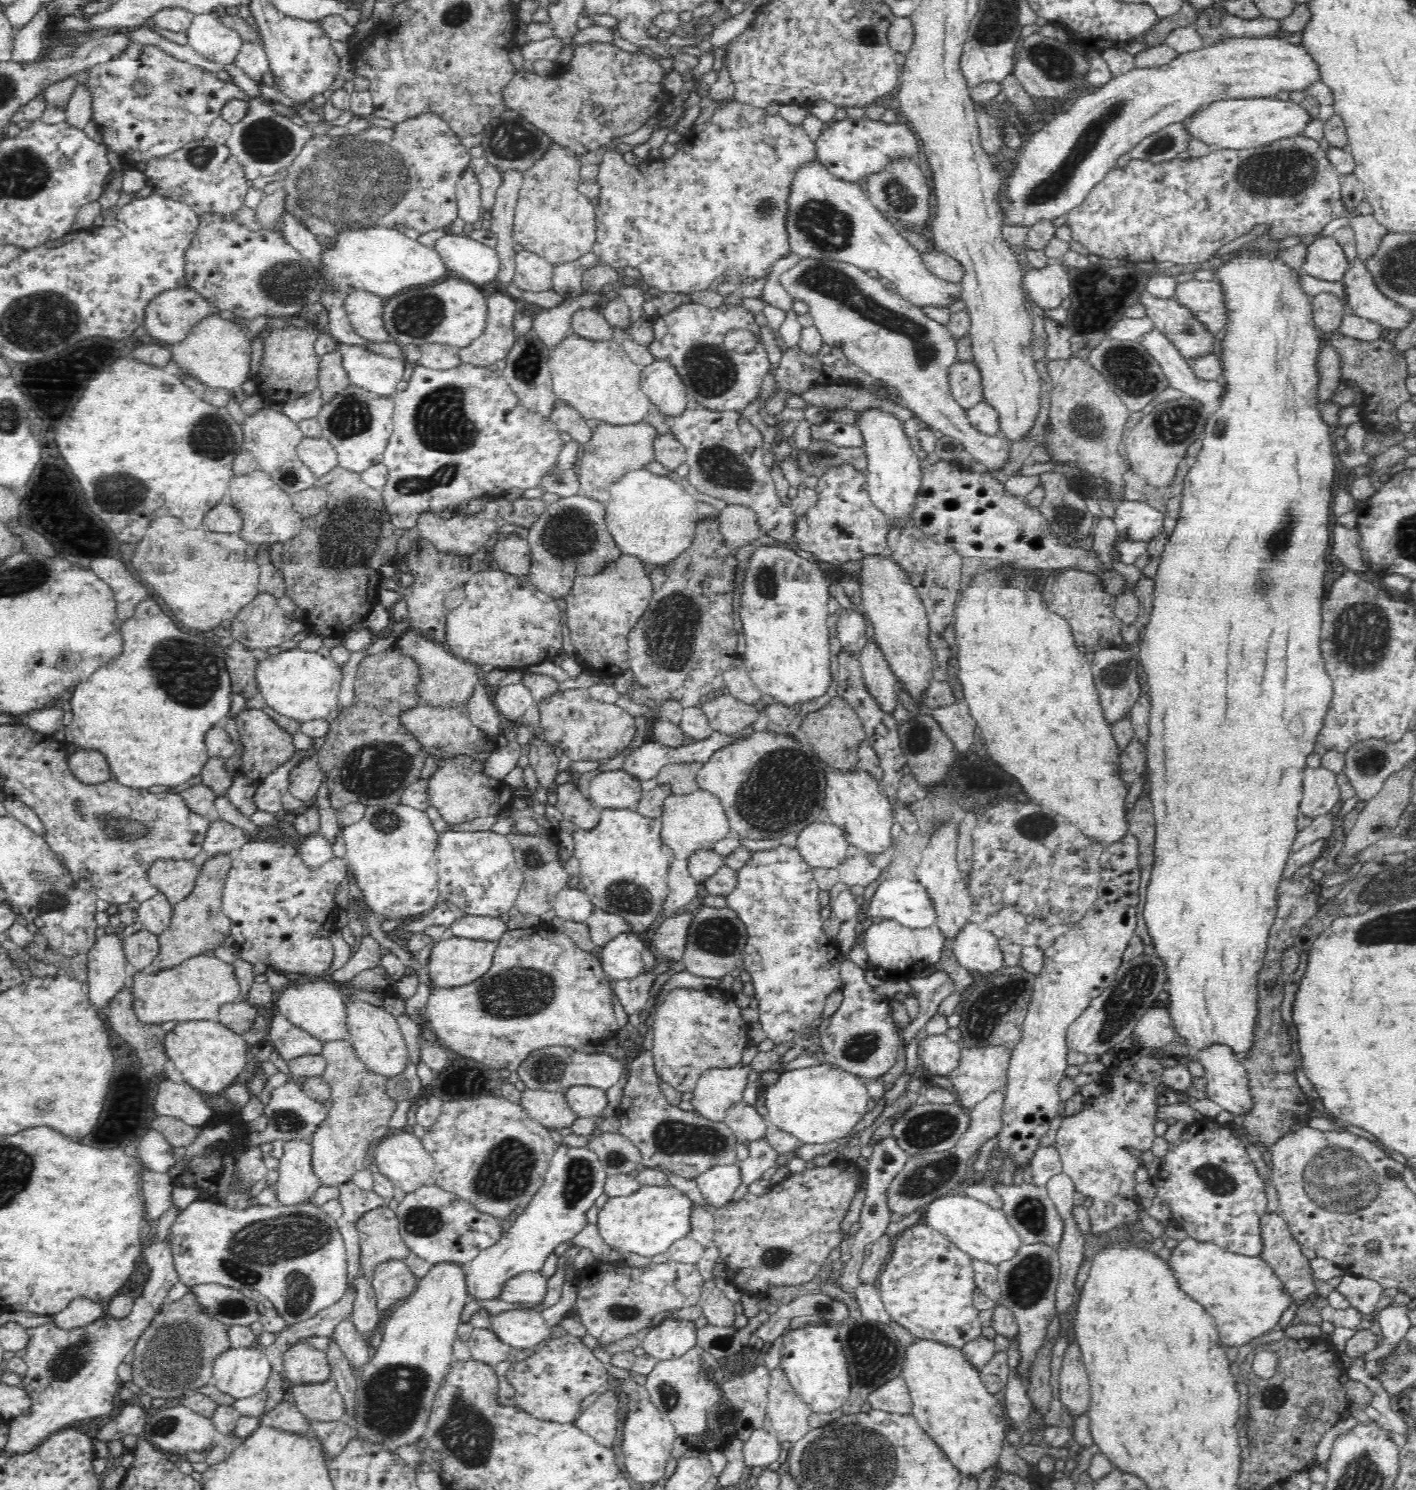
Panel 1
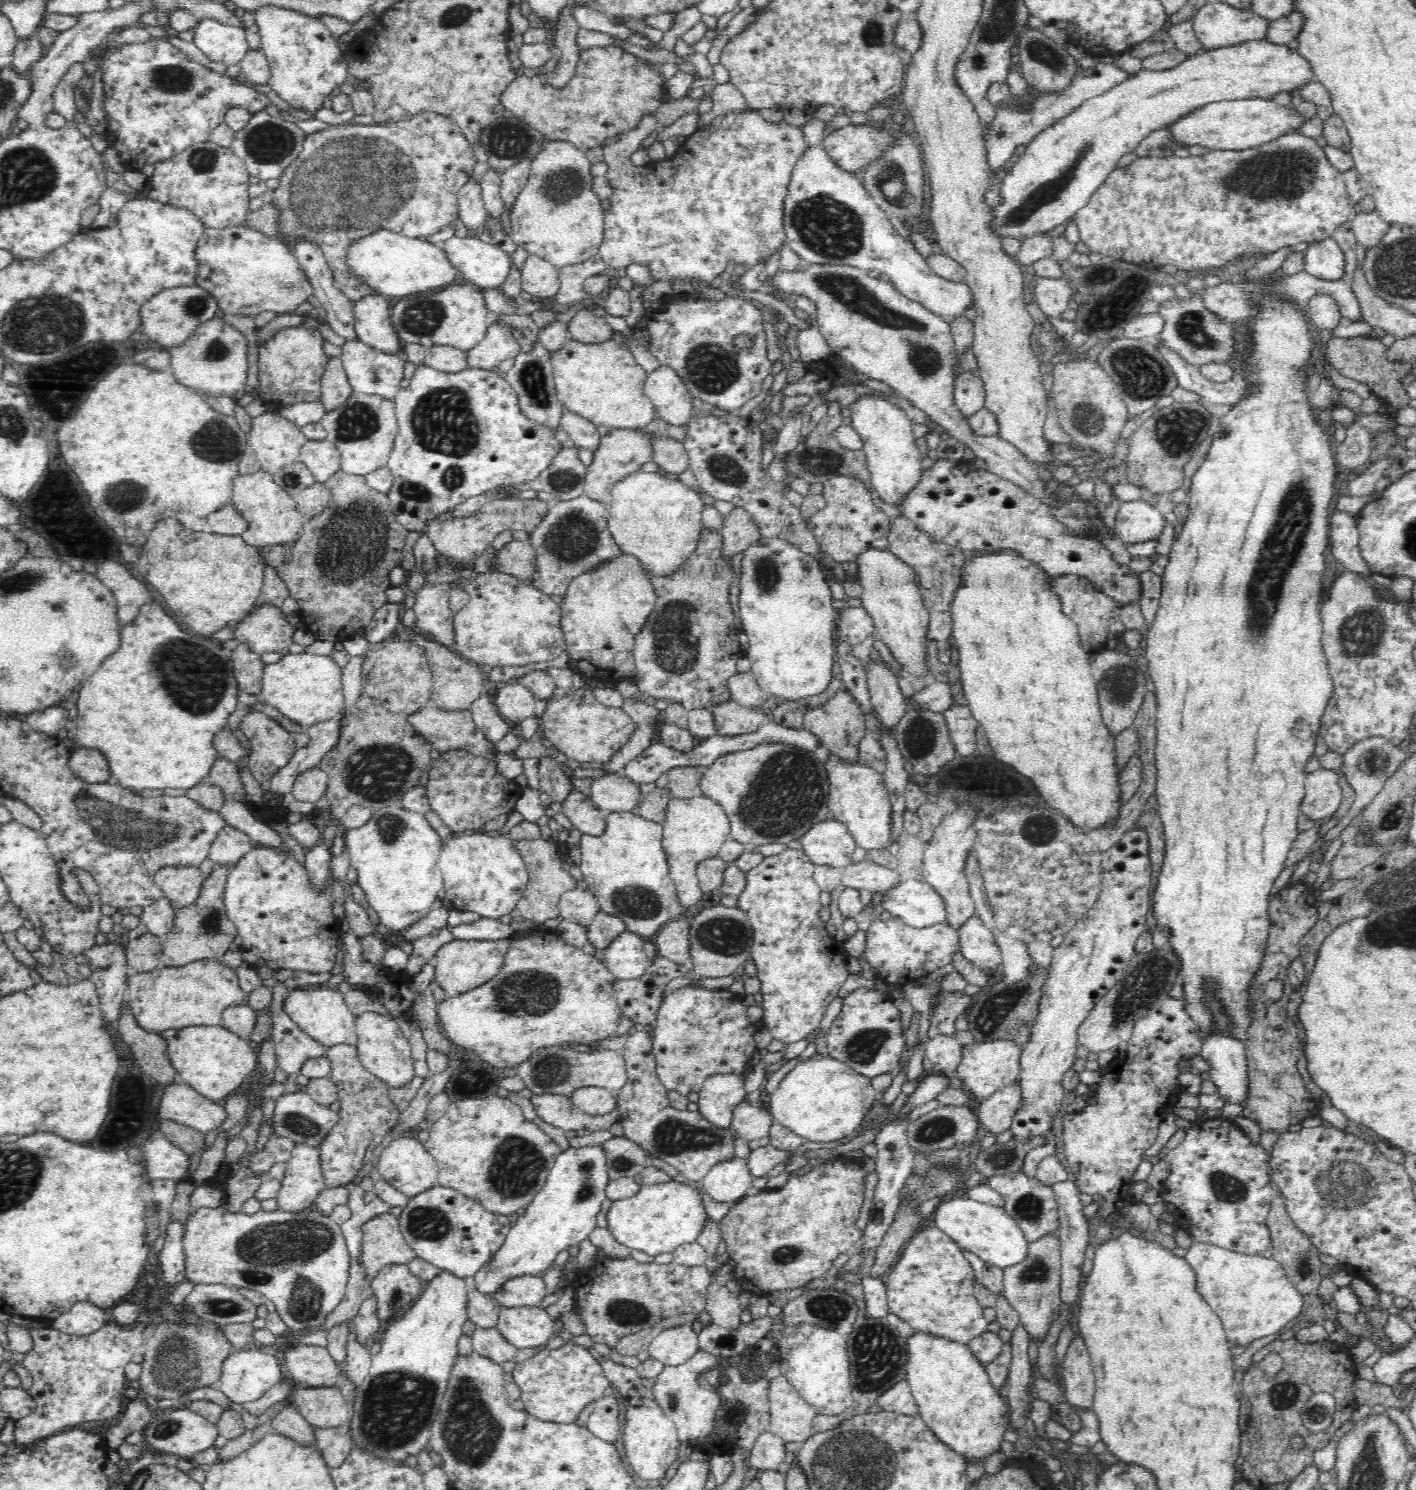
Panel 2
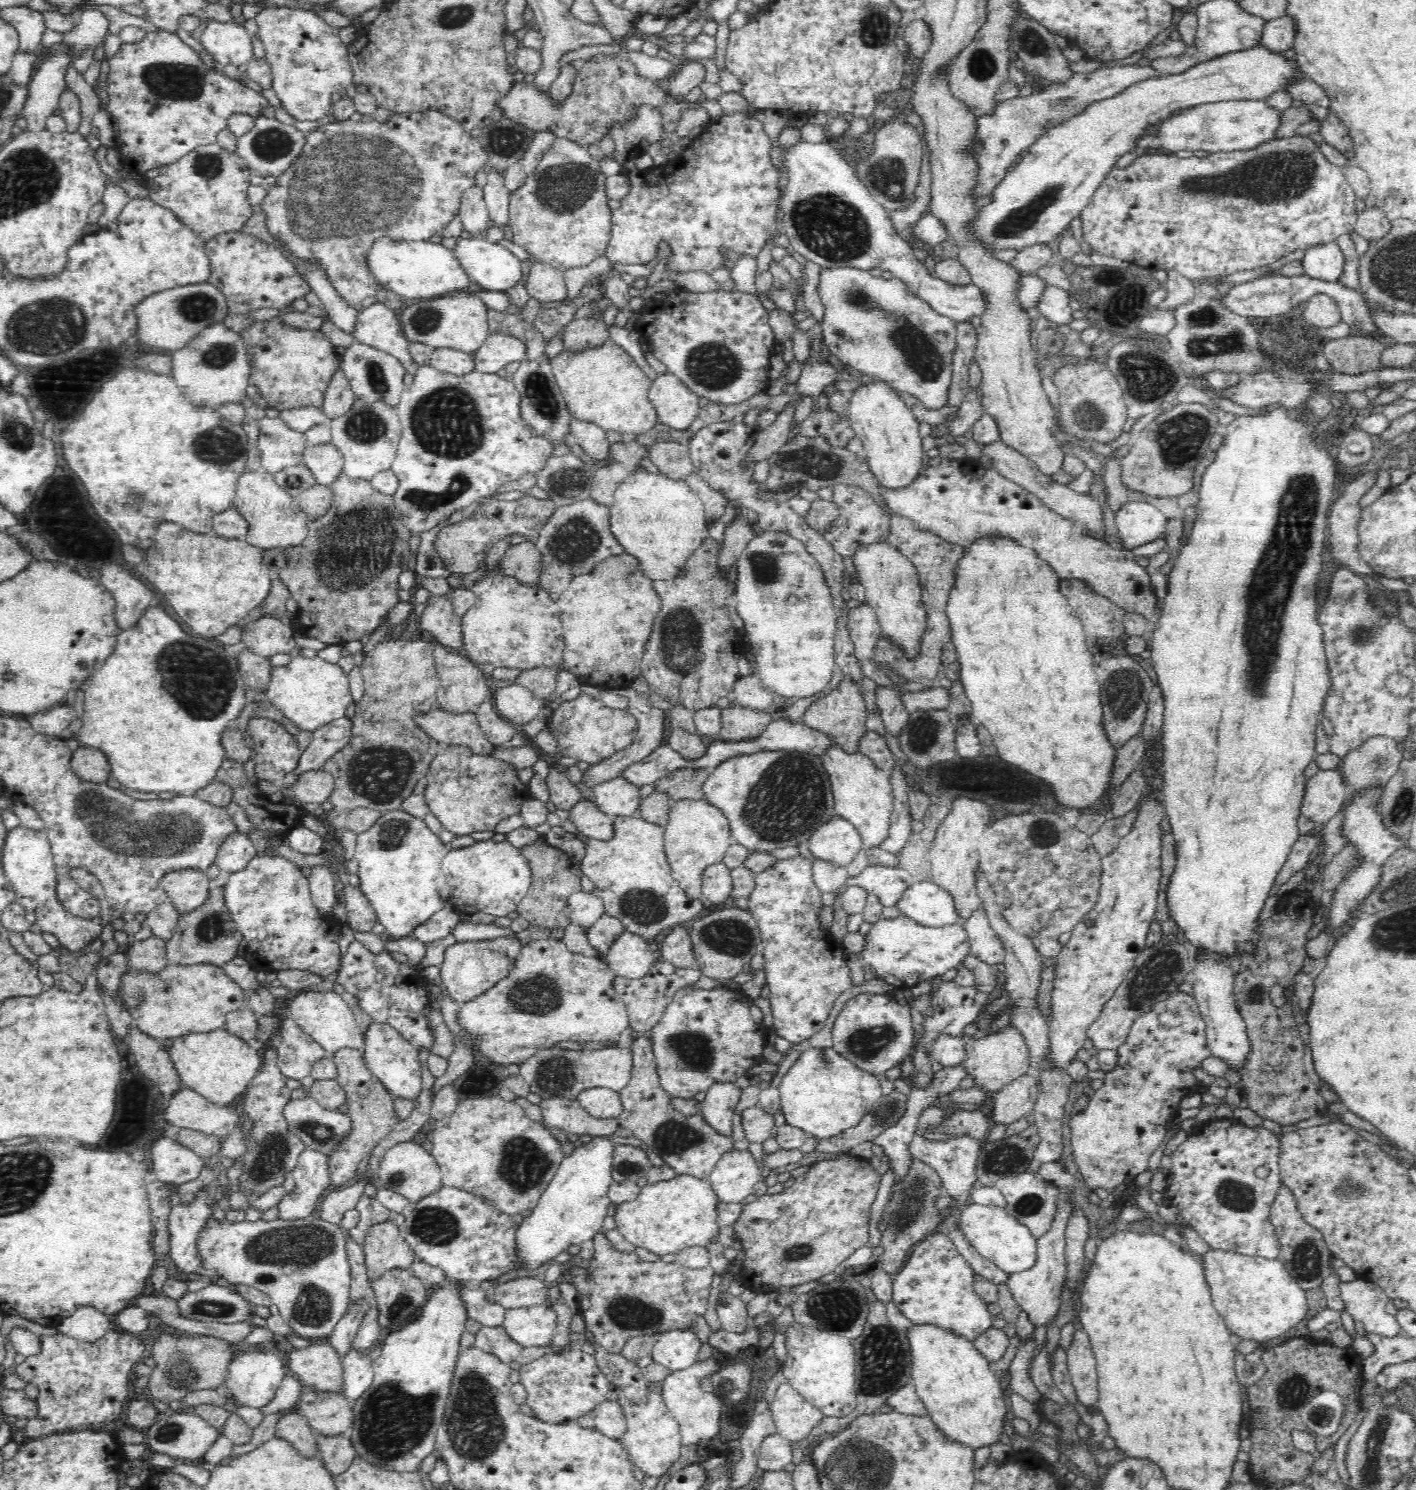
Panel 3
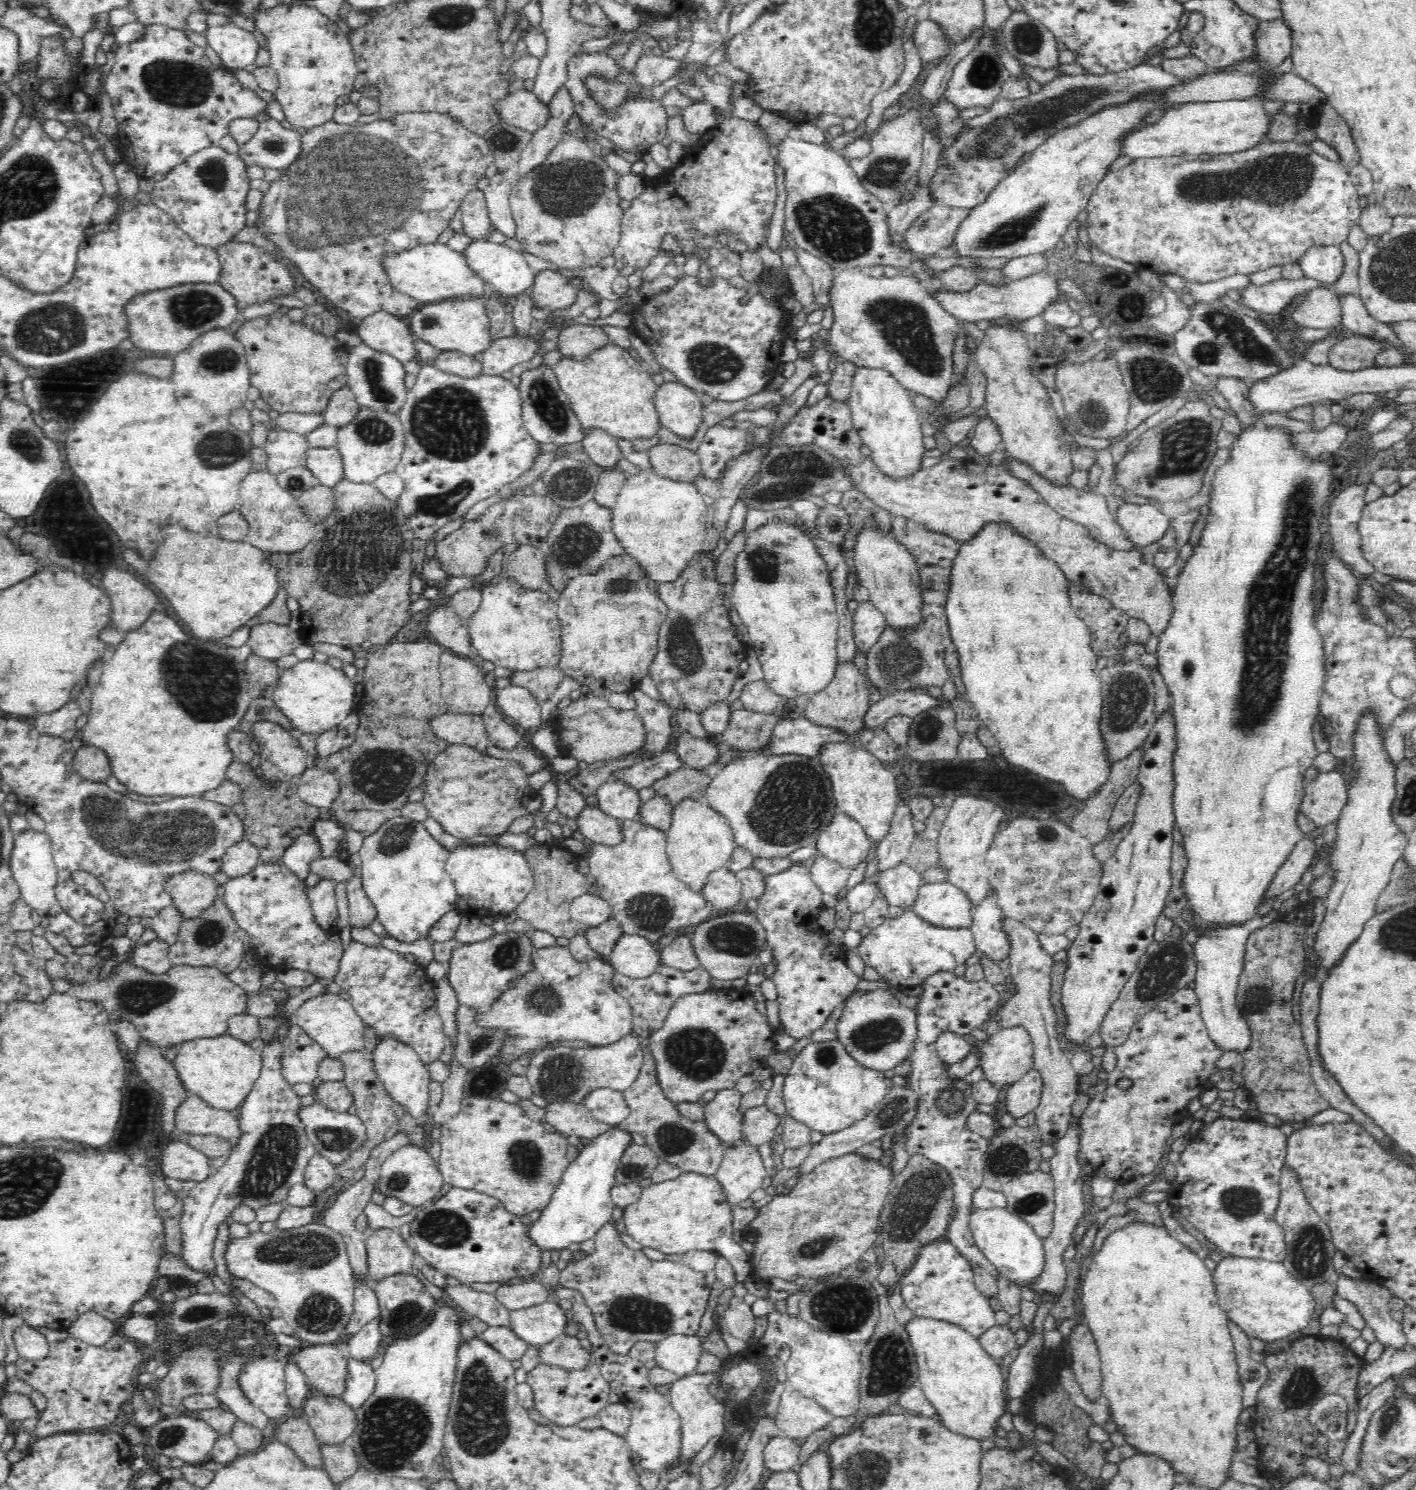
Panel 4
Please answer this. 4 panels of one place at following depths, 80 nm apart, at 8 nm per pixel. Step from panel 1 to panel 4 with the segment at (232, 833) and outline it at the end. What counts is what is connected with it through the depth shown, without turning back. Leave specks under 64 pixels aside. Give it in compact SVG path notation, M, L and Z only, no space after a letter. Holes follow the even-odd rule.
M246 838L234 841L219 860L219 870L230 878L250 872L250 869L260 862L259 850Z

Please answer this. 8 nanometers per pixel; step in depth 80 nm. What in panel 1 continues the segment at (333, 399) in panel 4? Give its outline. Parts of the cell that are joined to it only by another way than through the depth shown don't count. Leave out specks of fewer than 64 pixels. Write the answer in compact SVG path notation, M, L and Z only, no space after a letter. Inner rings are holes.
M338 349L320 356L318 386L323 402L331 399L334 393L337 393L348 383L350 383L348 373L344 369L342 353Z

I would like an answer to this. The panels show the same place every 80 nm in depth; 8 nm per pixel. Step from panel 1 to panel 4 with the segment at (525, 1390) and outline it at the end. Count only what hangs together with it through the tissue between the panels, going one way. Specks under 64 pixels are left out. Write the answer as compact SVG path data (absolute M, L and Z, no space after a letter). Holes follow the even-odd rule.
M592 1360L580 1370L566 1370L564 1366L552 1366L539 1361L532 1370L526 1372L526 1382L534 1394L534 1408L553 1425L577 1425L582 1420L595 1416L601 1408L611 1402L608 1398L611 1393L610 1385Z

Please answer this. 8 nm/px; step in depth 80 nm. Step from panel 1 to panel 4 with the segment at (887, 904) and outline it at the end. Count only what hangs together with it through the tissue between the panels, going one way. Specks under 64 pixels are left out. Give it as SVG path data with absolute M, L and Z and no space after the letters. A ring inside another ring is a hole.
M922 882L908 910L934 926L969 928L972 906L951 884Z

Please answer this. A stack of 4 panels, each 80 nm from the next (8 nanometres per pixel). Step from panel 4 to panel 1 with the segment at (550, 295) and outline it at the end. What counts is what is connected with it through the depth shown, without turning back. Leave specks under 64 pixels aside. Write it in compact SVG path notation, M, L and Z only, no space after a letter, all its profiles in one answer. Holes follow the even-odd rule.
M518 250L514 256L514 280L524 291L552 290L554 265L528 250Z

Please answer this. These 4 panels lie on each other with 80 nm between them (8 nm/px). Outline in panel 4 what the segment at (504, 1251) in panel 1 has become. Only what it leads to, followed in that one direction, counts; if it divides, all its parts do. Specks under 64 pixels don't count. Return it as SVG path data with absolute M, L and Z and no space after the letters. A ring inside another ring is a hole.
M615 1127L590 1140L588 1146L579 1147L578 1156L566 1166L560 1182L554 1186L548 1206L540 1210L536 1222L527 1226L526 1236L544 1254L546 1250L560 1252L570 1244L590 1240L610 1222L615 1209L610 1199L610 1190L616 1183L618 1164L632 1142L631 1134Z

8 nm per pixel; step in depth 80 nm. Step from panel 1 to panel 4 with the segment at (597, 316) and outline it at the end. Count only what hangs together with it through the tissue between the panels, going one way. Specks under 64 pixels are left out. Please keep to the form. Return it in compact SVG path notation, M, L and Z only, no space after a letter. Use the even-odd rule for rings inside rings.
M583 319L581 323L561 328L558 348L562 356L580 360L608 342L609 336L602 328L596 328L590 321Z

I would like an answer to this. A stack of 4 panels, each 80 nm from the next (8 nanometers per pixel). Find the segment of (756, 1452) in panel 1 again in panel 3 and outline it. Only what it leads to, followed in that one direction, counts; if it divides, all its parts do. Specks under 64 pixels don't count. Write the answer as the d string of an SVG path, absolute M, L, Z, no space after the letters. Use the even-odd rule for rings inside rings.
M778 1433L765 1436L759 1444L757 1468L766 1471L784 1470L788 1463L792 1463L793 1449L791 1443Z

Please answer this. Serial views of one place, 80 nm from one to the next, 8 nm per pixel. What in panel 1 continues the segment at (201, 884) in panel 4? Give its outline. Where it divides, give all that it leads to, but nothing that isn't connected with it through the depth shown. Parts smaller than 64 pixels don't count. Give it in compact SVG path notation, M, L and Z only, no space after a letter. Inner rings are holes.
M158 857L147 868L150 882L166 895L174 904L182 900L194 886L199 869L193 860L172 859L172 857Z

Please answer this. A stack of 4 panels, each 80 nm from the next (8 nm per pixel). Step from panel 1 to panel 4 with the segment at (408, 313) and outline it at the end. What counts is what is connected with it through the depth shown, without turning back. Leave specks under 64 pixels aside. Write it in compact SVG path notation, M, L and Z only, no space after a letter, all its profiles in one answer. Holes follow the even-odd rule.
M473 298L446 299L420 304L405 318L407 328L415 339L423 340L440 350L454 350L476 357L490 343L490 322L484 303Z

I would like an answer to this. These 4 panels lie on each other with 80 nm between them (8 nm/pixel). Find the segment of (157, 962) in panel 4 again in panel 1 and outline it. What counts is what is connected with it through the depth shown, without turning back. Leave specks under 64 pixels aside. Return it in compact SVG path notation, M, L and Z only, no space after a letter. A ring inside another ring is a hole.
M144 928L130 936L122 936L122 940L127 962L132 964L139 973L159 952L157 935Z

